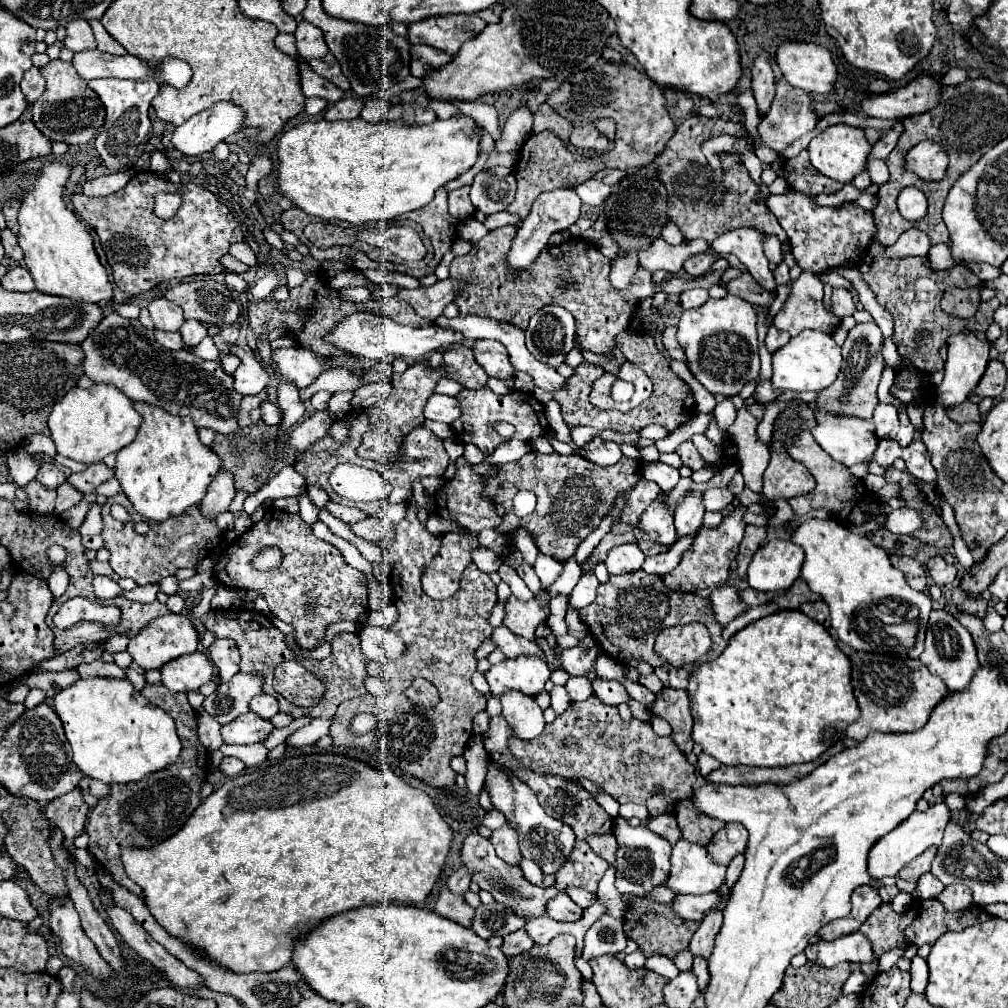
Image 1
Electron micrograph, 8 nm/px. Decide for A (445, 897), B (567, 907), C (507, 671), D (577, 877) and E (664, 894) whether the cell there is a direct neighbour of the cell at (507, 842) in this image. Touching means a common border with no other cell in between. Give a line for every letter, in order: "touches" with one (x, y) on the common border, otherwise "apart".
A: apart
B: apart
C: apart
D: apart
E: apart

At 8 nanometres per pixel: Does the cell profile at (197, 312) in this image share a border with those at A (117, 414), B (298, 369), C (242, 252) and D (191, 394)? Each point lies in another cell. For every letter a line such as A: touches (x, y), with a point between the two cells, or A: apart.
A: apart
B: apart
C: apart
D: apart

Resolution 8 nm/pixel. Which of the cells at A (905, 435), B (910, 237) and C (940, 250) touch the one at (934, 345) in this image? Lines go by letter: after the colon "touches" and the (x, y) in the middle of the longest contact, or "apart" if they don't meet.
A: apart
B: touches (901, 257)
C: touches (930, 264)

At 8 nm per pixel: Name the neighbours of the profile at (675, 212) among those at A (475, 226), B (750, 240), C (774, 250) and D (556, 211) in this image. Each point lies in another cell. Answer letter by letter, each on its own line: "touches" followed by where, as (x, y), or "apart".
A: apart
B: touches (747, 225)
C: touches (776, 237)
D: apart

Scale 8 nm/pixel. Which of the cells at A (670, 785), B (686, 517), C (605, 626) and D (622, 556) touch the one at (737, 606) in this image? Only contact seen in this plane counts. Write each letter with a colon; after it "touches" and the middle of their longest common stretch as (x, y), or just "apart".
A: apart
B: apart
C: touches (714, 614)
D: apart

